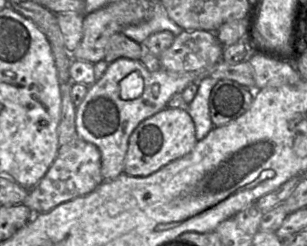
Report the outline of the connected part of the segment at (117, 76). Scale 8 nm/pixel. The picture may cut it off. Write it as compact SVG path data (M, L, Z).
M119 58L110 63L103 77L89 86L88 94L77 108L76 131L78 137L98 147L101 152L101 171L105 180L112 180L124 173L129 139L144 120L168 107L169 100L182 93L187 86L200 83L204 78L229 79L255 89L254 71L249 61L228 64L220 60L210 68L176 73L163 69L149 71L140 60Z

